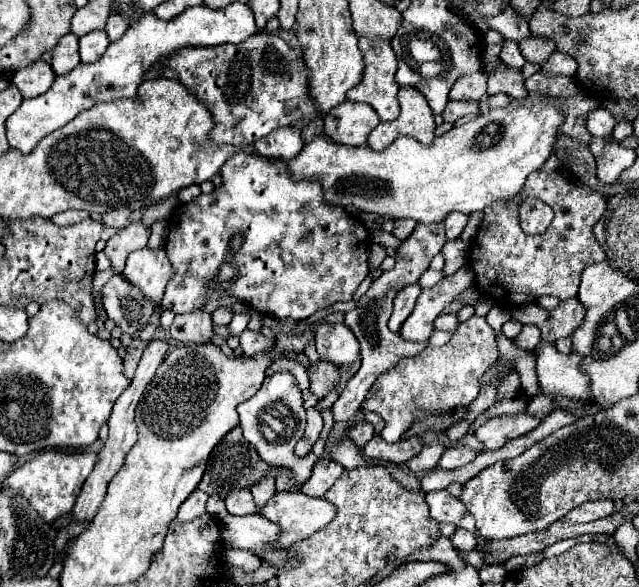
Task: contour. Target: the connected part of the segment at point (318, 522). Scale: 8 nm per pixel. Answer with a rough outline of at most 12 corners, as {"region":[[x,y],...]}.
{"region":[[276,492],[256,514],[282,530],[276,548],[322,530],[336,508],[302,492]]}

